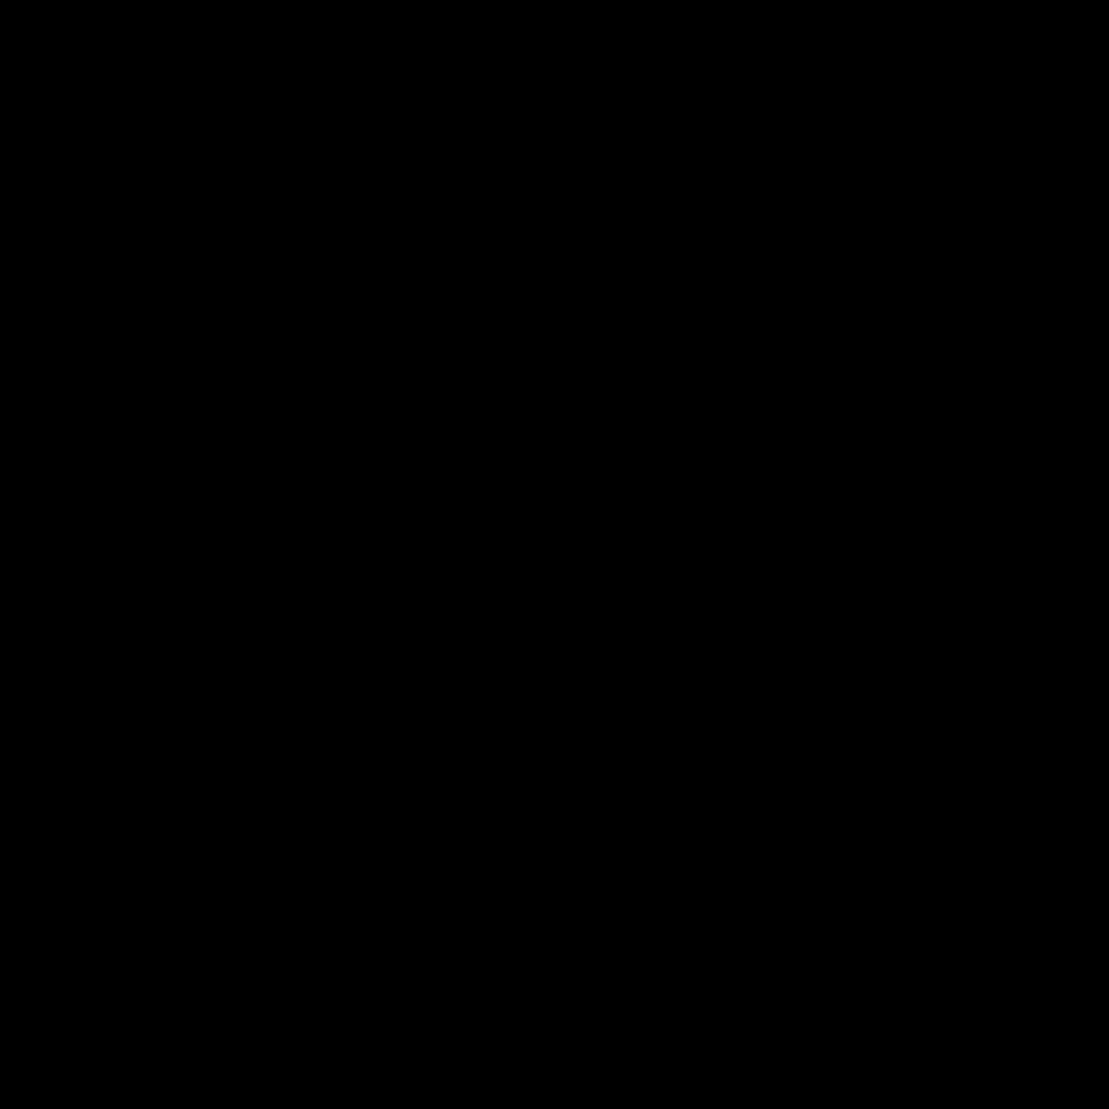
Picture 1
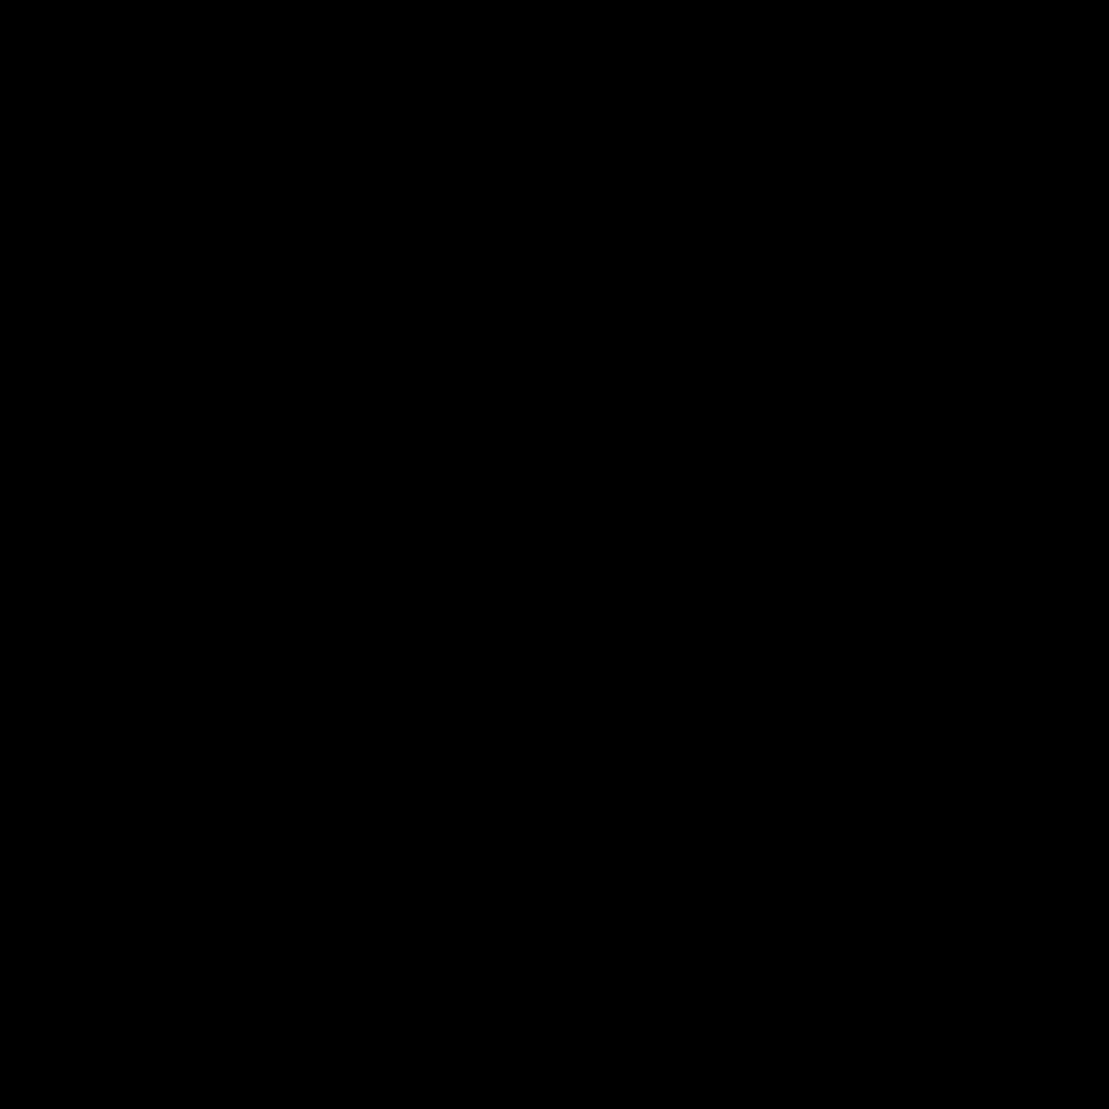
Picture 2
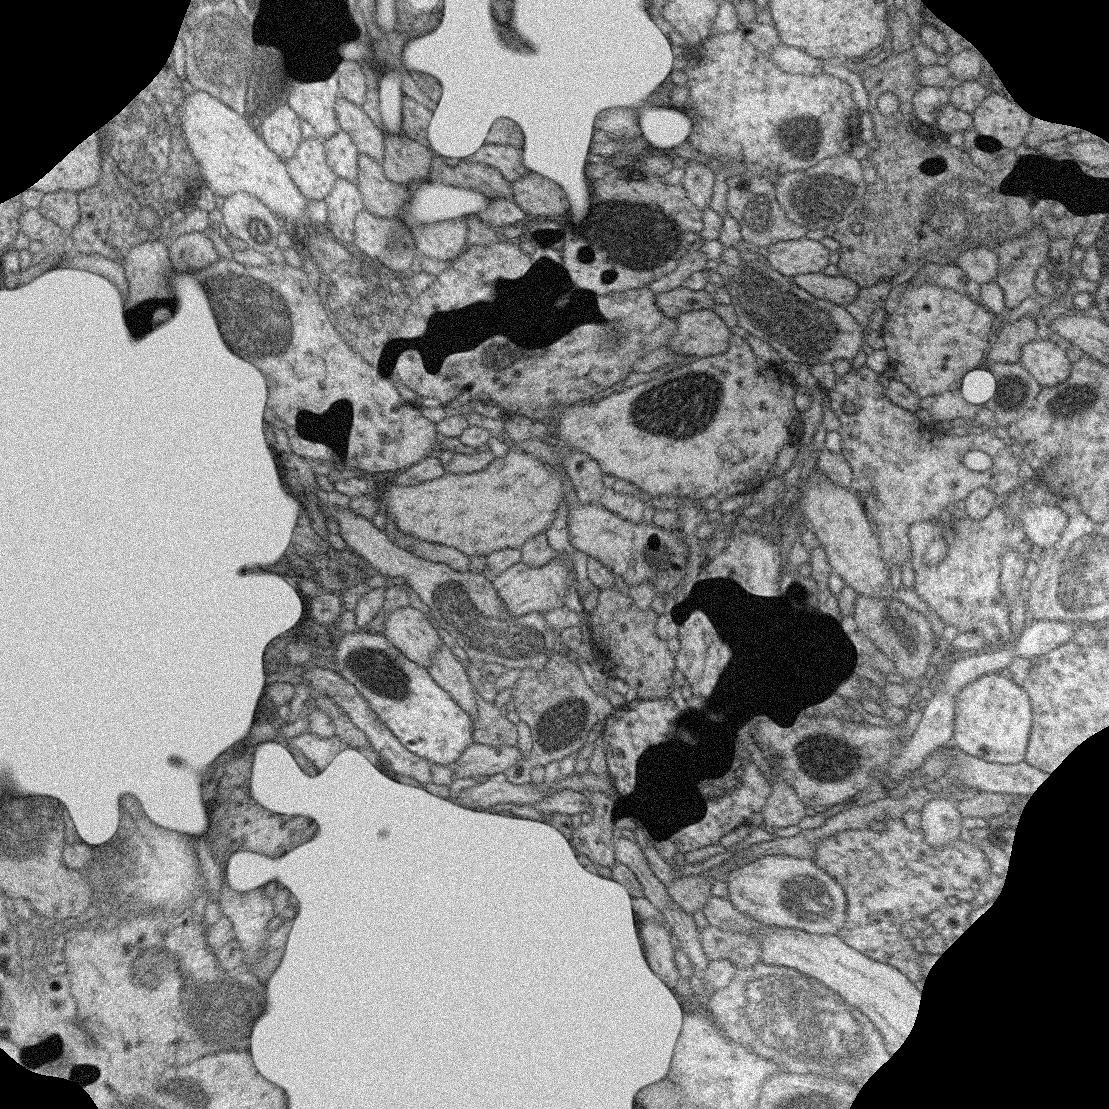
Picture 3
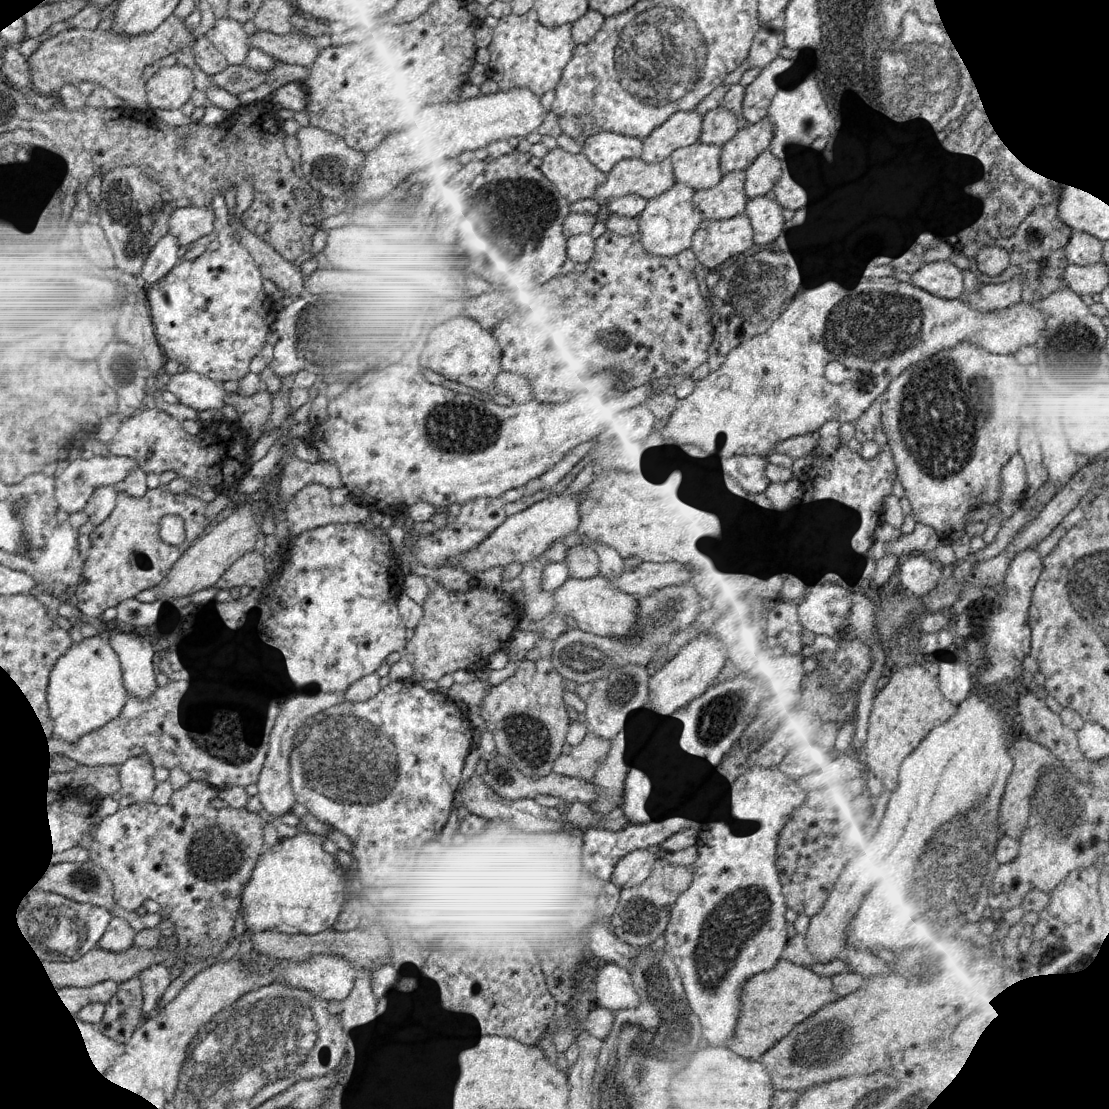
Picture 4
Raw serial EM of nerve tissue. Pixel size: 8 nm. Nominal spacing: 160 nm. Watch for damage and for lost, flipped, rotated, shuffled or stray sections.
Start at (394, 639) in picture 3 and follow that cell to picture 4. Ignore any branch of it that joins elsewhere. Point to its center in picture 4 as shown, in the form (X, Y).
(684, 678)

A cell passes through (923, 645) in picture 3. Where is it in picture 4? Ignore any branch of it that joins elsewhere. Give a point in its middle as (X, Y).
(248, 570)

